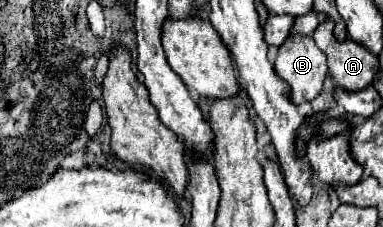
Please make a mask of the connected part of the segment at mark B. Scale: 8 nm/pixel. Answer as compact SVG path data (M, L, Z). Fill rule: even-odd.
M289 36L277 52L275 72L287 82L295 106L319 96L327 76L327 58L311 36Z

